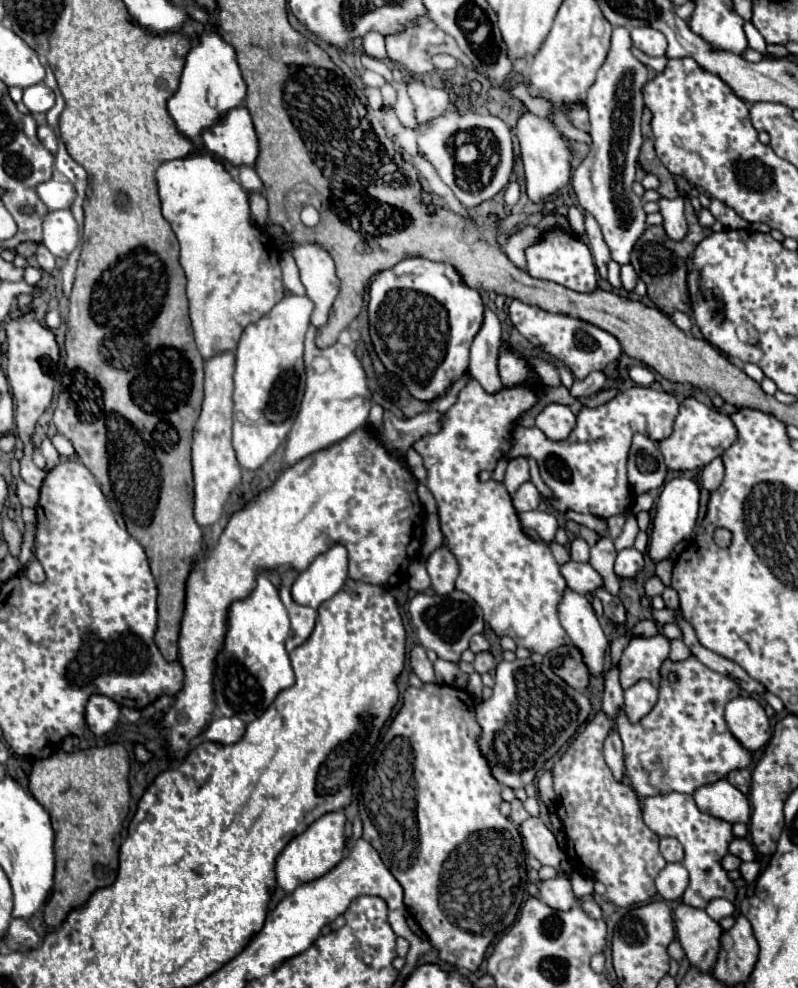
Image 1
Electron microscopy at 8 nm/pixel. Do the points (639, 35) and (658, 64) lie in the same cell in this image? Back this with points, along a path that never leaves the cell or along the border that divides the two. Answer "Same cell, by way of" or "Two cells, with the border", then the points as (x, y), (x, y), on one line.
Two cells, with the border (633, 47), (638, 48), (638, 50), (641, 50), (642, 52), (645, 52), (648, 56), (662, 57), (666, 55)

